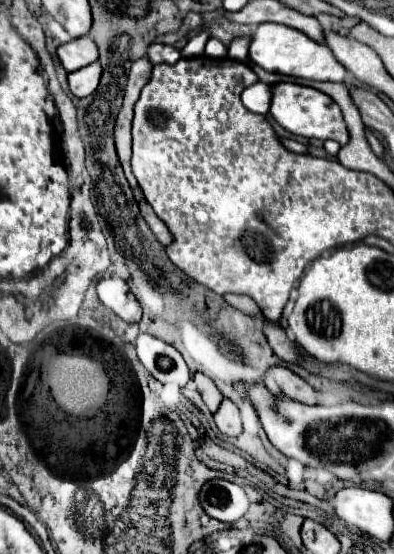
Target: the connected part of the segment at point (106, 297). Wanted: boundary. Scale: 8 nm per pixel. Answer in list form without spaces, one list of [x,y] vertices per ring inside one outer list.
[[[100,278],[96,282],[96,294],[100,302],[110,308],[124,322],[138,322],[142,316],[142,308],[134,294],[128,290],[128,284],[122,278]]]

